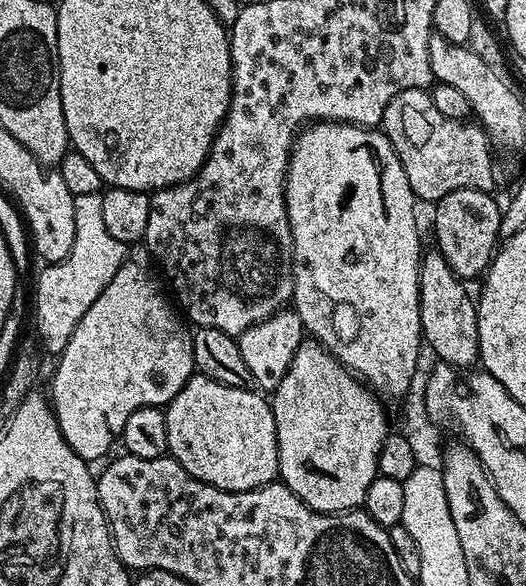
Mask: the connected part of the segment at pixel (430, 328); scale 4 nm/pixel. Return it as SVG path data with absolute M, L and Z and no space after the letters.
M426 251L422 255L422 265L418 269L418 294L420 295L420 323L423 342L438 356L444 365L451 365L459 371L469 370L479 364L478 360L478 306L475 298L465 289L463 278L457 277L448 267L444 255L437 251Z

